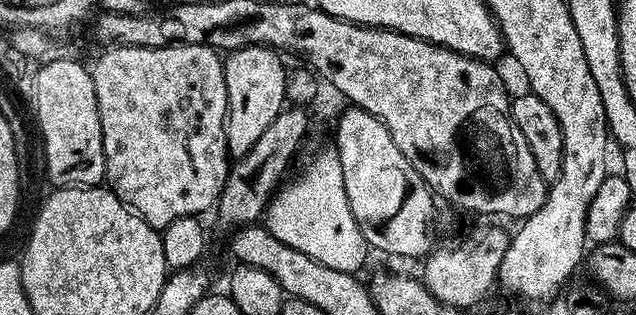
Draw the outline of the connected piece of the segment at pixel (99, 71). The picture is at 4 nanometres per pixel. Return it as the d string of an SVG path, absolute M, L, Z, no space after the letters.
M175 43L169 47L158 49L142 49L141 47L109 47L99 52L96 64L91 64L90 70L98 113L102 125L102 145L104 146L104 173L107 186L127 207L141 215L151 227L163 229L182 217L200 217L203 211L211 212L215 208L224 182L228 176L230 156L226 145L226 121L228 120L228 98L226 97L226 77L224 76L224 59L221 52L206 45L186 45Z

